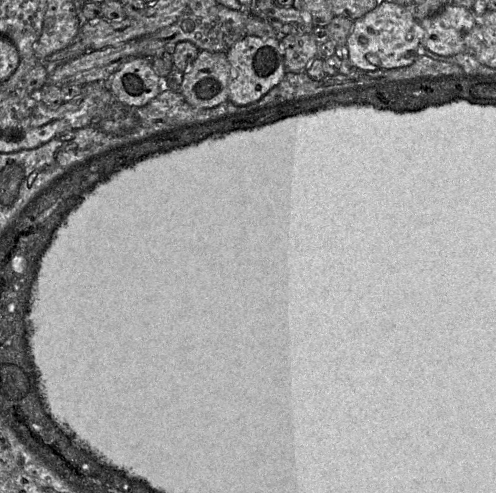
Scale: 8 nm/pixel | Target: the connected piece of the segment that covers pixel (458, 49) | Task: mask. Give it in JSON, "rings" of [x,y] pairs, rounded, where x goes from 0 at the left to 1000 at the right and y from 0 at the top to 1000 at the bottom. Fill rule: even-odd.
{"rings":[[[907,4],[885,24],[845,45],[855,61],[849,103],[859,99],[889,114],[913,114],[940,103],[938,75],[964,47],[964,39],[950,18]]]}

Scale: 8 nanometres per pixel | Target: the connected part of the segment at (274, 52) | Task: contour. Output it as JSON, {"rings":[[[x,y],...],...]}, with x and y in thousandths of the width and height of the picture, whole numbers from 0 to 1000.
{"rings":[[[496,73],[474,85],[456,105],[464,132],[460,205],[498,213],[522,203],[571,160],[577,140],[563,75]]]}

